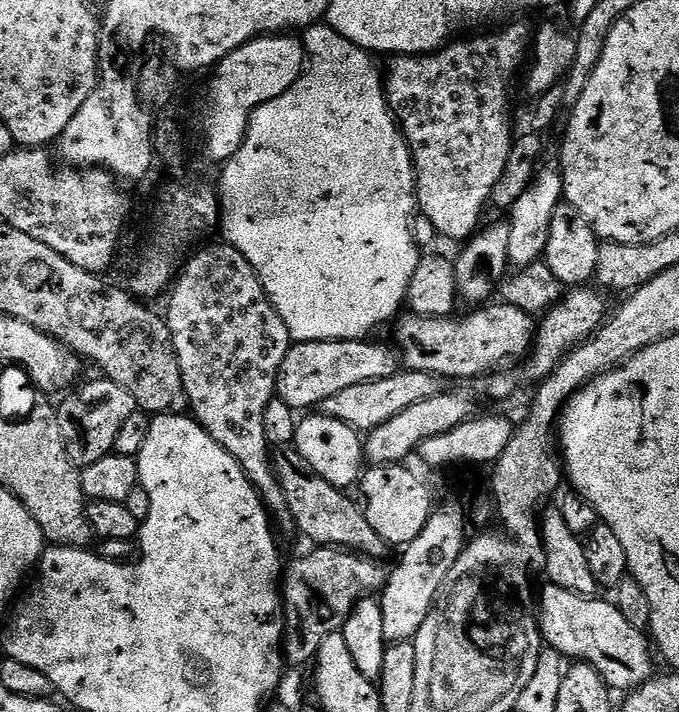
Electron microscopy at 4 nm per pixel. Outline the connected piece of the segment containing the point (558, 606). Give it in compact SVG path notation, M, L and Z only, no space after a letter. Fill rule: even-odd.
M549 583L543 587L538 592L538 619L540 634L547 647L559 652L561 657L568 659L569 656L569 661L589 664L609 689L621 688L624 694L652 679L654 652L649 637L641 629L630 626L630 622L622 618L622 610L618 610L611 599L579 596Z

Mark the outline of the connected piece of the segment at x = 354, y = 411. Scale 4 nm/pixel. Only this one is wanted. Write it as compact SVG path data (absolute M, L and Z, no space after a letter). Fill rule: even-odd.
M398 370L390 374L390 378L378 378L362 382L358 386L346 386L346 390L338 390L338 394L326 398L318 408L323 415L338 418L338 422L346 422L346 426L350 426L356 432L367 434L382 422L388 422L394 414L402 414L406 406L414 406L414 402L426 402L426 398L436 396L445 391L445 388L445 381L430 372Z

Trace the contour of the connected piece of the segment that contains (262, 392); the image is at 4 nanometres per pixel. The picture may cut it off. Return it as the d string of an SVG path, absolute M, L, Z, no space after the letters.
M219 243L201 252L193 251L185 259L167 297L166 319L178 358L178 370L182 370L182 386L191 415L203 426L206 434L210 434L210 438L222 446L222 450L226 450L240 463L241 470L260 493L260 499L264 501L264 507L269 513L277 521L280 519L288 522L292 515L286 506L280 483L276 480L276 473L272 471L270 445L266 430L262 427L262 414L266 414L266 406L276 396L278 370L282 366L282 358L286 358L294 341L286 330L286 322L282 322L268 301L254 266L250 266L244 255L231 244Z

